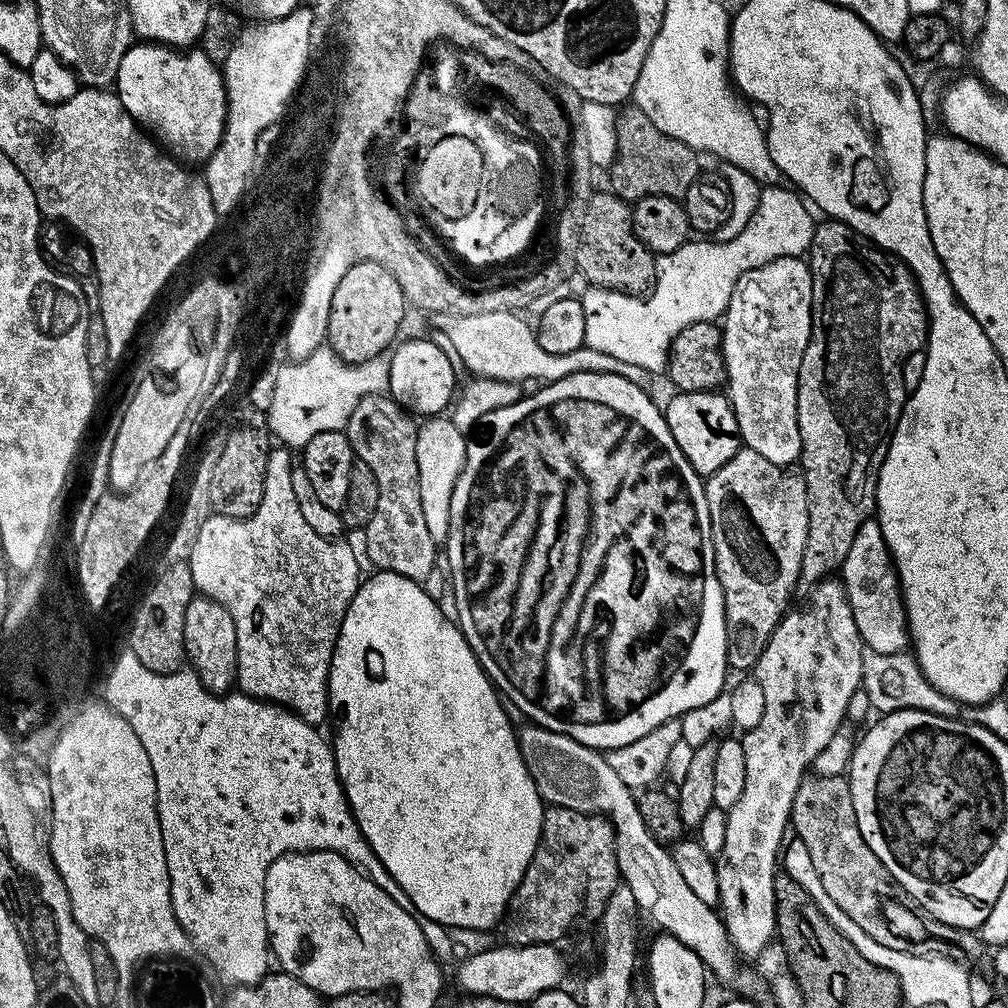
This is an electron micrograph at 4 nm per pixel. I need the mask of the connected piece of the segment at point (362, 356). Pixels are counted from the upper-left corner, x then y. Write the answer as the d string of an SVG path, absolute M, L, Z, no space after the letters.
M357 259L335 287L330 303L327 347L348 364L365 364L367 360L383 357L401 335L404 308L402 286L398 286L394 274L378 262Z

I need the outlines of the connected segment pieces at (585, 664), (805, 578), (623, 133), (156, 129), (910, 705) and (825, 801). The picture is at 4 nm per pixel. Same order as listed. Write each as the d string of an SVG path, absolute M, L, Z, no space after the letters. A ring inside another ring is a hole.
M570 374L570 378L553 380L537 388L540 389L538 389L533 396L525 395L518 402L514 402L510 406L502 406L502 410L490 410L490 414L483 416L481 420L476 423L476 427L472 429L470 435L467 437L468 445L466 446L466 462L464 463L462 474L454 486L454 494L450 498L450 534L448 535L448 543L446 545L446 551L448 551L448 568L452 571L452 596L456 606L456 613L454 613L454 616L458 621L460 631L463 632L464 637L466 638L466 642L472 648L472 653L474 653L474 655L478 658L478 662L481 666L484 667L484 672L487 674L488 679L491 680L493 685L495 685L498 689L501 697L504 697L507 700L508 696L509 701L507 700L507 703L511 705L513 709L516 707L518 711L528 715L527 719L531 721L531 723L539 724L542 728L548 728L551 732L561 732L562 734L566 734L570 738L574 738L578 742L582 742L591 748L595 748L597 750L620 748L626 746L628 743L634 742L636 739L642 738L643 735L650 734L650 732L658 727L659 724L662 724L667 720L680 718L685 712L694 710L695 707L704 706L708 702L712 702L714 699L718 698L720 693L725 691L726 686L724 686L724 679L726 679L727 676L730 676L730 669L728 667L728 635L726 634L726 618L724 617L724 595L722 594L722 586L716 577L716 559L714 558L712 531L710 530L710 510L708 509L708 503L706 502L706 494L704 493L704 480L694 470L694 466L690 466L690 462L682 454L682 450L678 450L678 442L674 442L674 434L670 434L670 426L666 422L661 405L656 405L655 402L647 396L647 391L645 391L644 388L634 386L634 382L626 382L626 378L618 378L618 374ZM500 506L530 506L530 510L532 510L532 512L536 512L536 518L532 520L532 530L528 530L528 534L520 534L520 536L516 536L516 538L514 538L514 540L520 540L520 544L514 544L514 546L522 546L522 552L520 552L518 580L514 580L514 600L508 600L508 602L506 602L504 620L502 620L502 622L480 622L480 626L478 626L474 612L476 612L476 610L484 610L484 604L490 604L490 602L466 602L466 574L472 574L472 568L478 568L480 564L490 564L490 556L460 556L460 550L468 550L468 544L488 544L488 540L486 540L486 538L506 538L506 536L490 536L490 534L488 534L488 532L492 530L492 522L496 522L496 516L498 516L498 512L500 512ZM600 560L602 560L602 562L606 562L606 566L608 566L608 568L610 568L610 566L614 566L614 564L616 564L616 566L620 566L622 570L630 570L630 568L632 568L632 570L634 570L634 578L636 578L636 582L638 582L638 586L640 586L640 594L644 594L644 596L648 594L648 606L650 606L650 604L654 604L654 592L656 592L656 598L660 598L660 594L664 594L664 600L666 600L668 592L690 592L692 596L694 596L694 594L696 594L696 596L700 594L700 596L702 596L702 620L700 620L698 634L696 634L696 638L694 638L694 644L692 644L692 648L690 648L690 654L688 654L688 658L686 658L684 666L682 666L682 668L680 668L680 672L674 676L674 680L670 682L670 686L668 686L662 694L658 694L658 666L656 666L654 678L652 678L652 682L650 682L650 704L640 704L640 706L638 706L638 710L620 710L620 716L614 716L614 712L612 712L612 720L610 720L610 722L606 722L606 718L604 718L604 694L600 694L600 690L598 690L598 684L600 684L598 672L604 672L604 676L602 676L602 678L606 678L606 676L608 676L608 668L606 668L606 654L602 654L602 652L600 652L600 648L590 646L588 628L574 628L576 616L580 614L580 604L582 604L582 598L584 598L584 594L586 594L588 586L592 584L592 580L594 580L594 576L596 576L596 572L598 572L598 568L600 568ZM586 672L588 672L588 676L590 676L590 690L582 688L582 684L584 684L584 680L586 680Z
M828 218L823 222L825 224L811 229L810 243L806 249L806 263L812 271L812 329L810 330L810 342L806 346L806 354L802 354L802 366L798 370L798 434L802 438L798 468L806 482L806 498L810 514L806 550L802 550L800 581L796 584L796 592L800 594L802 592L804 592L803 594L811 593L816 585L829 579L844 565L846 553L850 551L850 546L854 543L854 534L858 534L858 526L862 526L862 522L873 519L882 462L888 453L888 447L894 430L898 426L898 418L902 414L906 399L902 382L902 366L906 362L906 358L910 358L910 354L921 351L928 343L928 309L924 307L920 288L916 285L916 277L912 275L911 270L901 260L896 259L895 256L889 256L862 234L858 234L850 226L843 224L841 220Z
M628 106L619 113L616 122L616 157L610 169L611 191L621 200L635 202L647 196L665 196L680 200L701 175L701 157L686 142L662 134L646 114L635 106Z
M136 42L131 48L126 50L126 54L122 58L122 62L118 62L118 74L116 75L116 83L114 91L116 96L122 102L122 106L126 106L126 110L136 120L141 128L147 130L177 161L184 162L188 160L200 160L199 162L207 162L214 154L214 150L218 150L220 139L224 133L224 123L228 121L228 103L230 92L224 89L226 79L224 78L218 64L211 60L204 52L192 52L196 50L177 50L166 44L158 44L155 42Z
M864 649L862 654L862 690L866 694L869 705L877 708L877 713L897 712L898 710L926 710L939 716L956 716L958 705L942 690L930 686L926 674L918 666L915 655L907 651L894 654L878 654L878 650Z
M805 774L794 794L790 823L796 831L796 839L801 840L806 846L807 852L810 853L810 863L814 865L814 871L818 873L822 887L825 888L826 894L830 894L830 899L861 930L866 930L866 934L870 934L870 938L874 938L874 942L882 942L882 946L890 946L890 950L902 950L912 956L927 956L932 953L949 955L952 949L944 939L952 942L966 954L978 947L982 948L984 944L982 939L971 929L940 926L935 929L940 939L932 936L931 930L928 929L929 921L913 907L912 897L901 891L896 880L890 874L890 870L886 870L886 866L882 866L878 854L874 854L874 850L870 850L870 846L866 846L866 838L862 838L862 830L858 830L858 814L854 814L854 798L847 779L840 774L812 775Z

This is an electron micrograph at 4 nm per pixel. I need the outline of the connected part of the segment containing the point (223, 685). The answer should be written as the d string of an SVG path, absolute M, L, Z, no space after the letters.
M195 595L190 606L186 606L186 626L182 626L184 655L191 671L206 686L206 690L224 694L237 683L236 663L238 662L238 634L230 610L209 596Z

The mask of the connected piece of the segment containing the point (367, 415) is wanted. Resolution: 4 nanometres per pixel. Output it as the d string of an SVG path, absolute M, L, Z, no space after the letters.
M377 394L362 398L358 406L354 406L346 431L356 459L366 462L366 466L374 470L378 482L378 510L374 510L374 518L362 532L364 552L373 564L371 567L424 582L436 568L438 545L434 538L430 538L422 518L422 498L418 494L417 427L417 421L391 396Z

